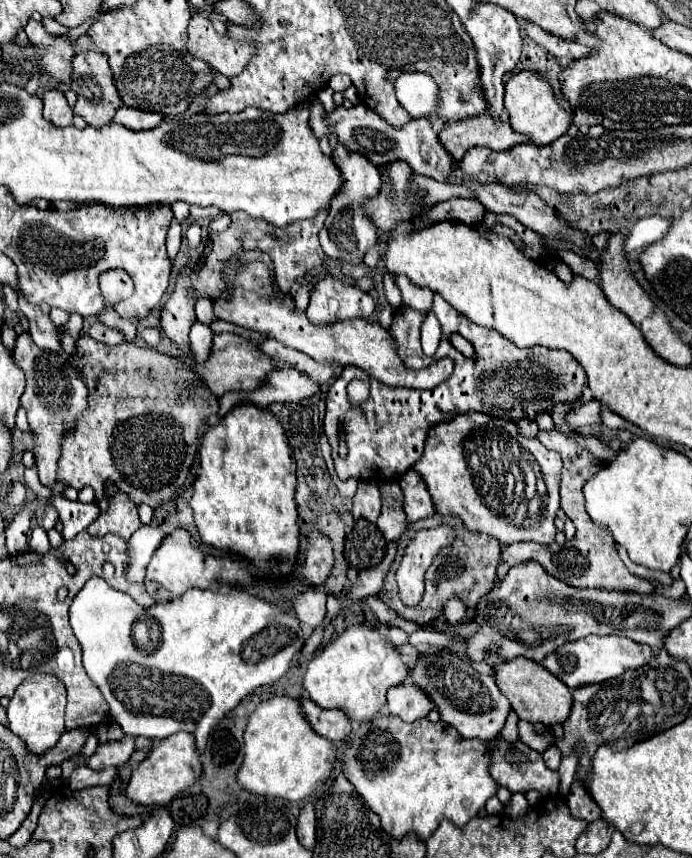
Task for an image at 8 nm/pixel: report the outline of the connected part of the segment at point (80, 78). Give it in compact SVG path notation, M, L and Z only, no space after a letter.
M97 51L79 53L79 55L73 57L71 67L73 67L71 89L77 93L77 103L73 107L75 113L81 115L93 127L109 125L113 113L121 107L121 99L119 99L119 93L117 93L117 89L113 85L113 73L109 69L105 53L97 53Z

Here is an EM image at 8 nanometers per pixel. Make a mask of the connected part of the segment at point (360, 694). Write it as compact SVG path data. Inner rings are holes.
M351 625L309 661L303 687L319 707L341 709L351 721L365 721L385 705L387 689L399 685L407 675L407 665L385 635L371 625Z

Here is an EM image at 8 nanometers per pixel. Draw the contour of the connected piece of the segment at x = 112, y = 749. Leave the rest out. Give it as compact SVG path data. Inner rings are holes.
M125 737L121 741L111 741L109 745L99 745L97 751L87 761L87 767L101 771L107 767L119 767L123 765L133 753L133 739Z

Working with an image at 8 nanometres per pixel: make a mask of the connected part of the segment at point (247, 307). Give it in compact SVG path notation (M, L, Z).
M237 251L233 259L225 263L223 281L227 283L227 293L225 297L221 295L213 301L213 311L217 319L229 321L243 329L259 331L287 347L307 353L319 363L337 363L343 367L355 365L365 369L371 377L383 381L385 385L405 385L413 389L435 389L453 373L453 361L447 357L433 361L427 369L407 371L395 353L393 341L389 339L389 331L377 323L369 323L367 319L335 321L335 325L313 325L305 317L305 313L299 313L295 309L291 293L281 293L275 287L273 261L261 251Z

